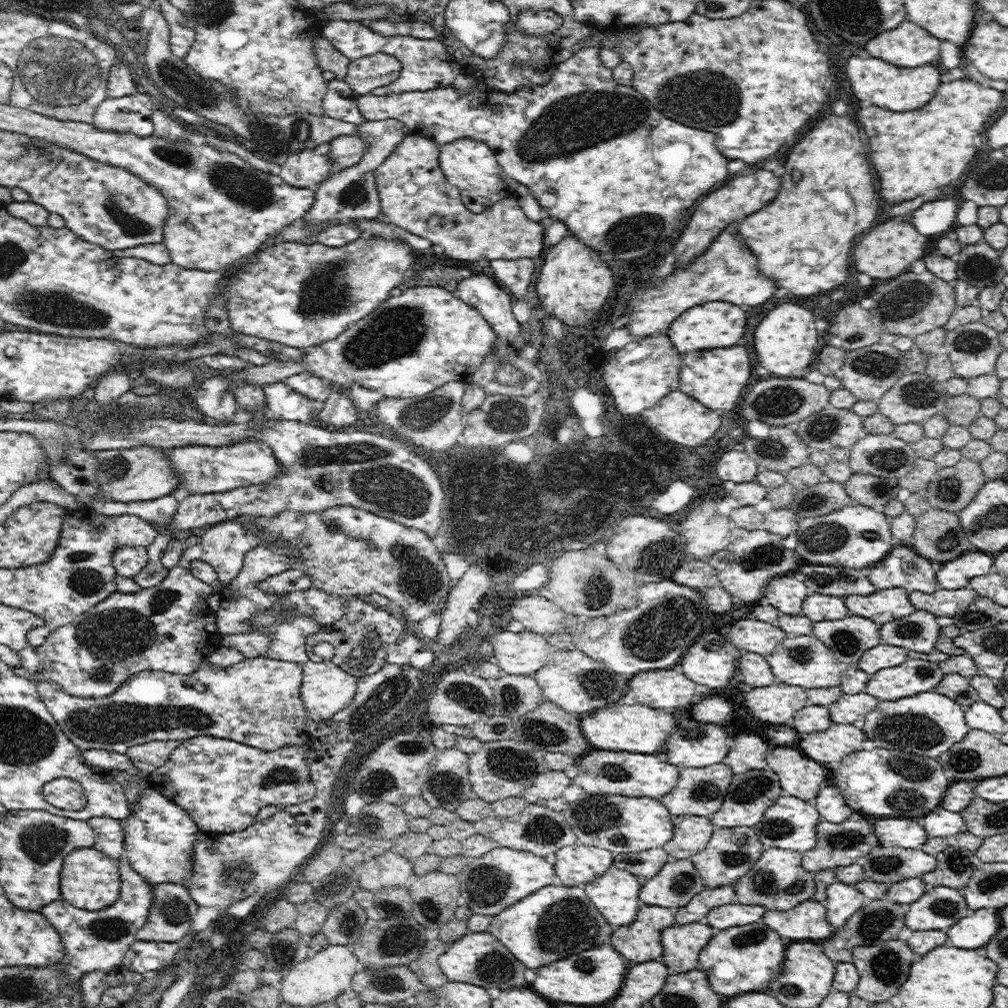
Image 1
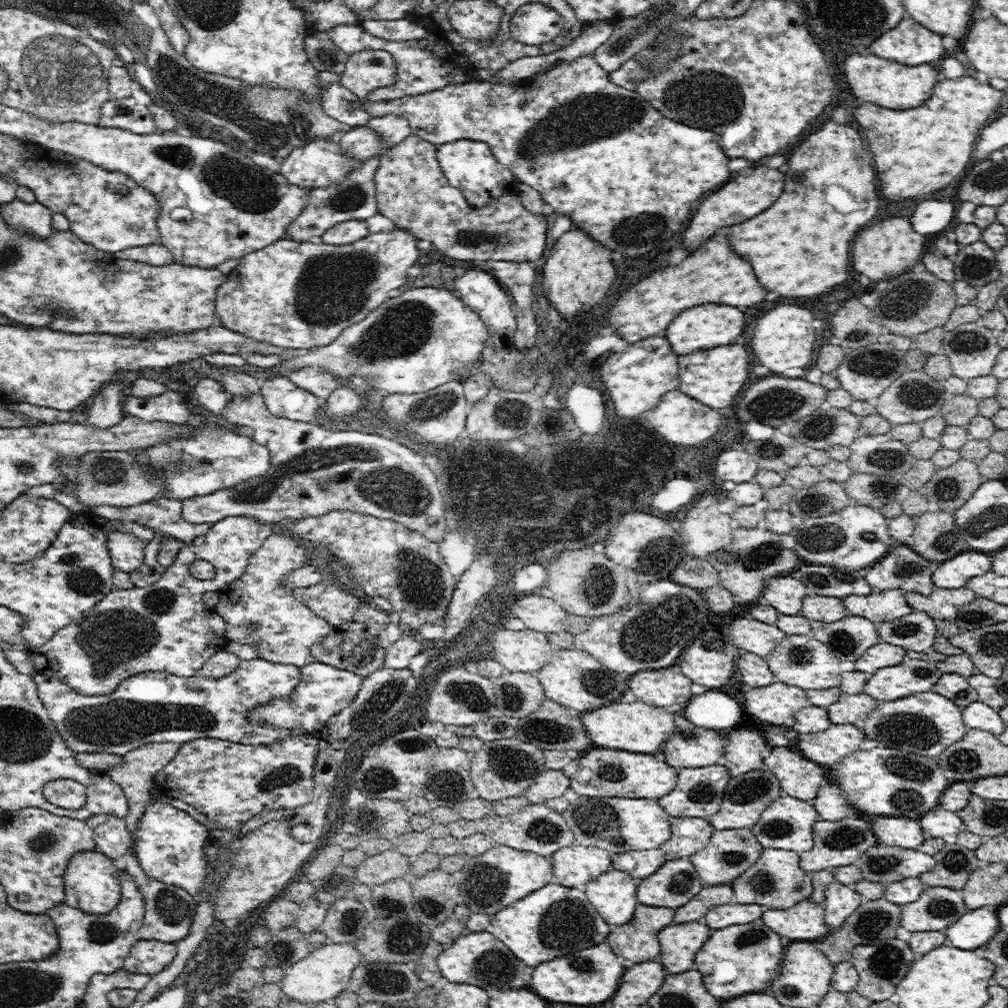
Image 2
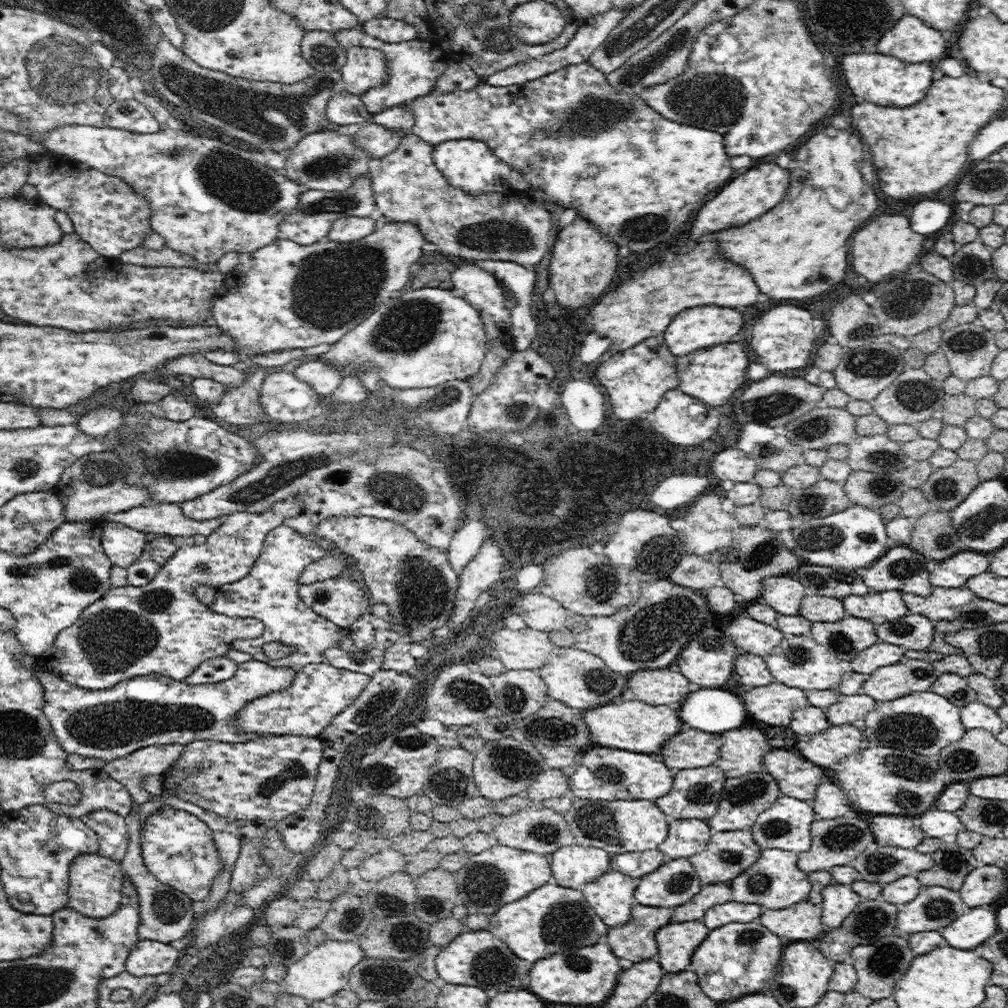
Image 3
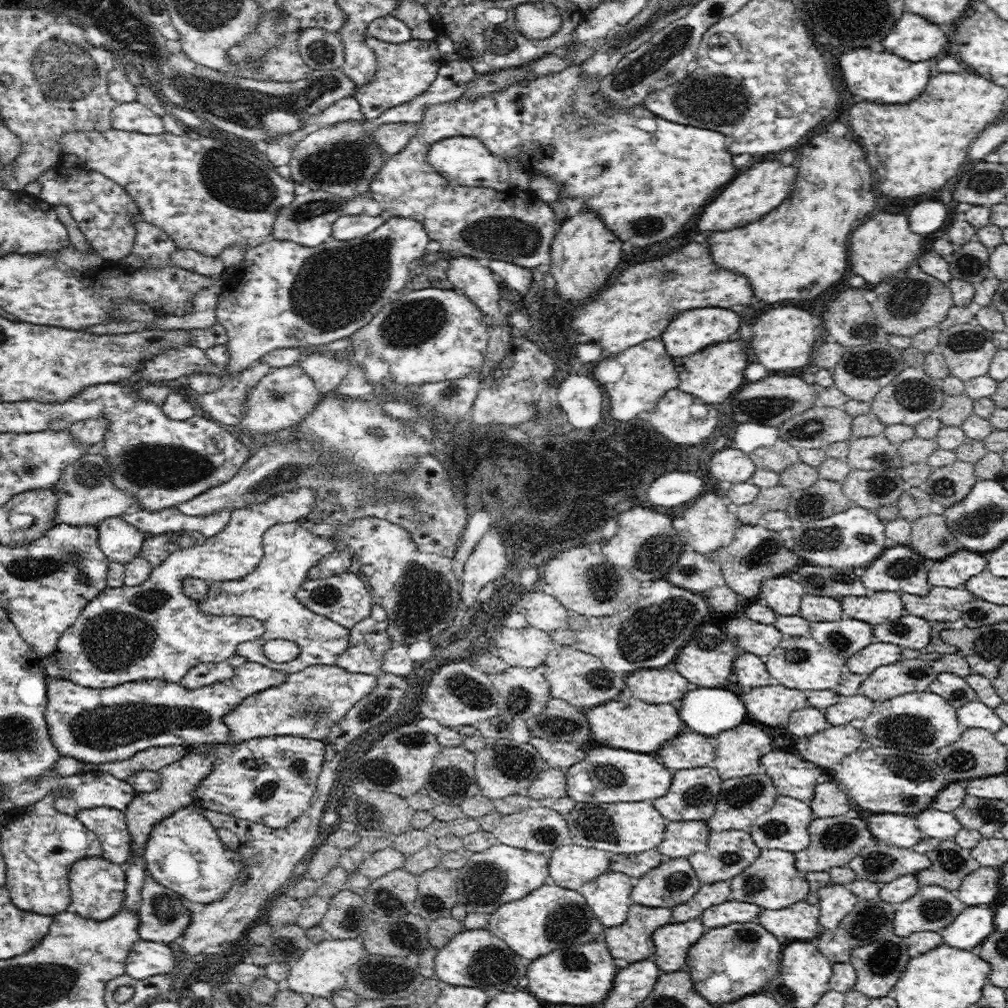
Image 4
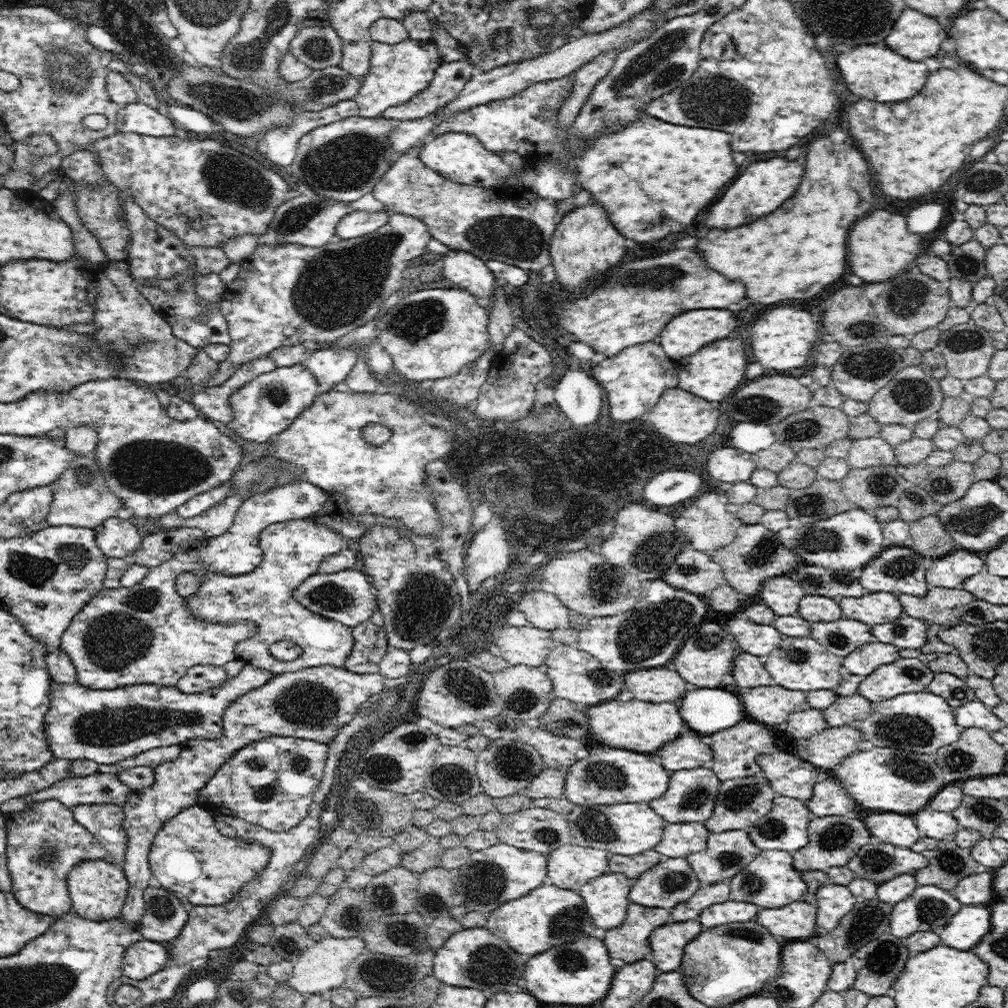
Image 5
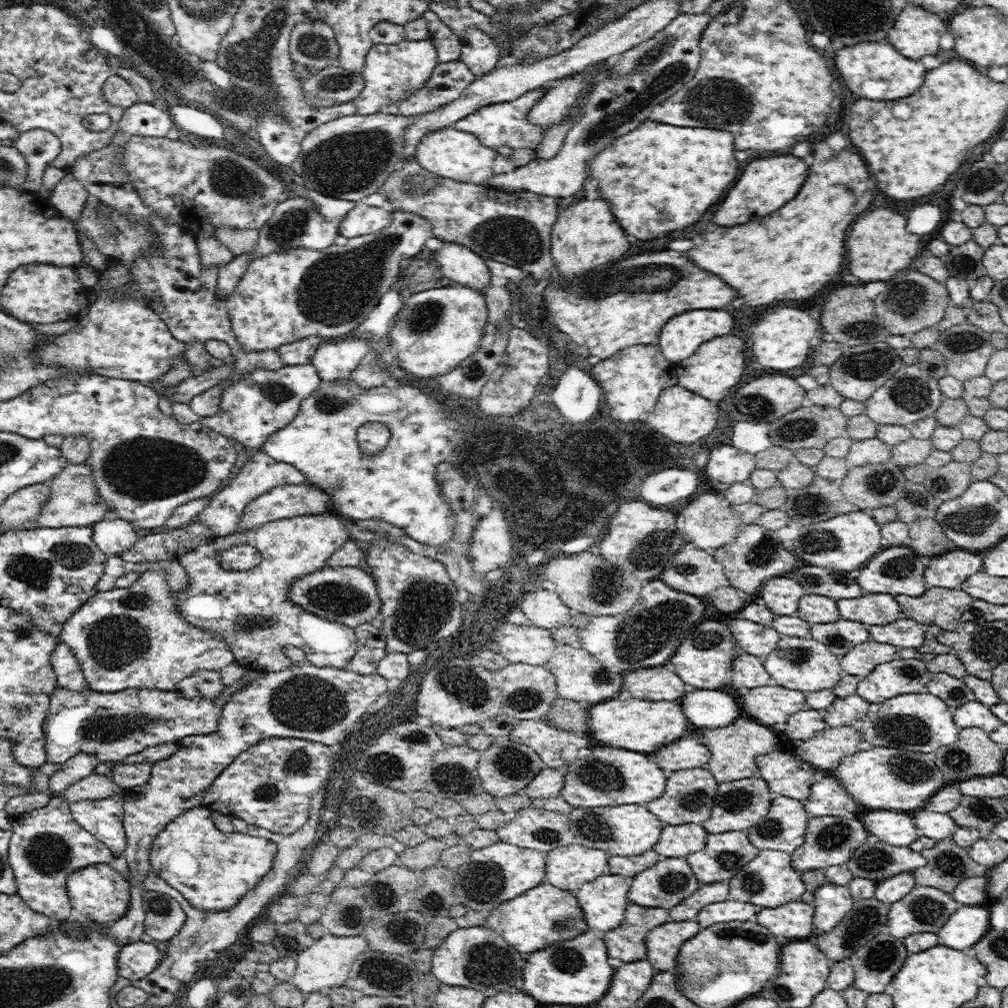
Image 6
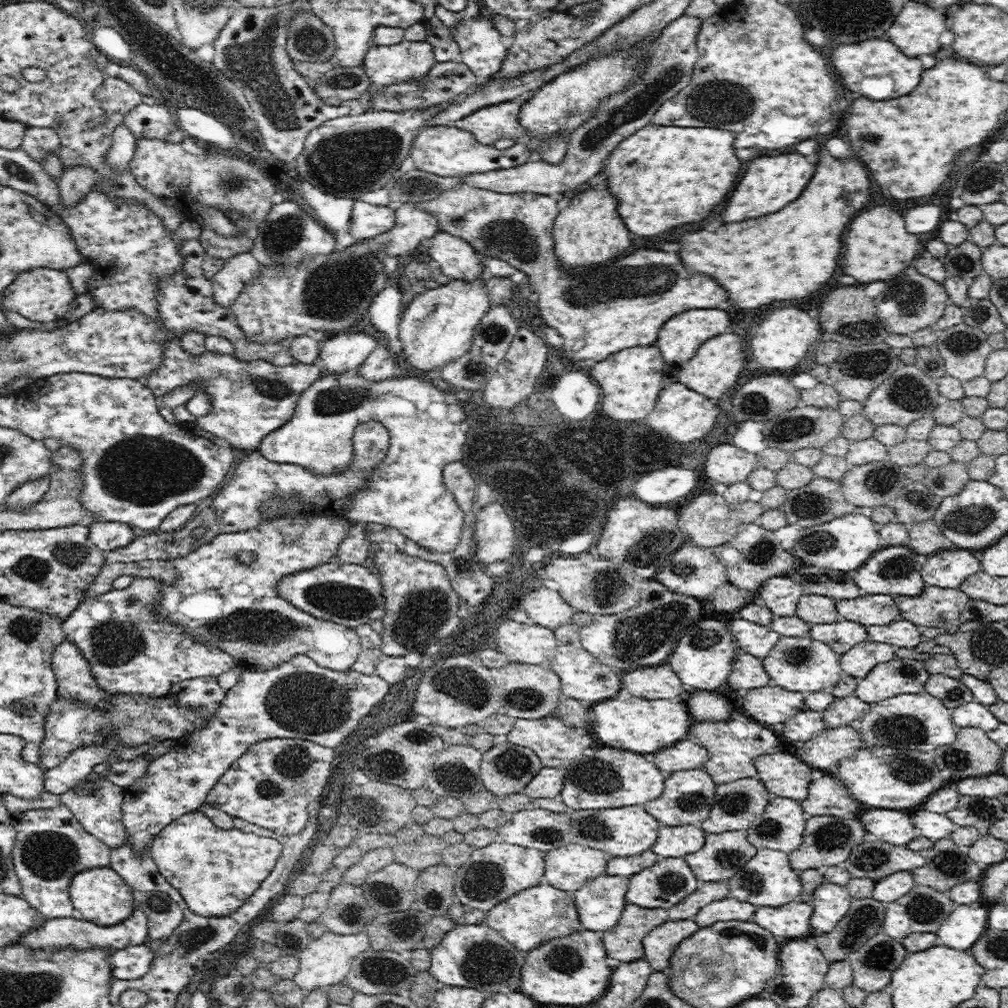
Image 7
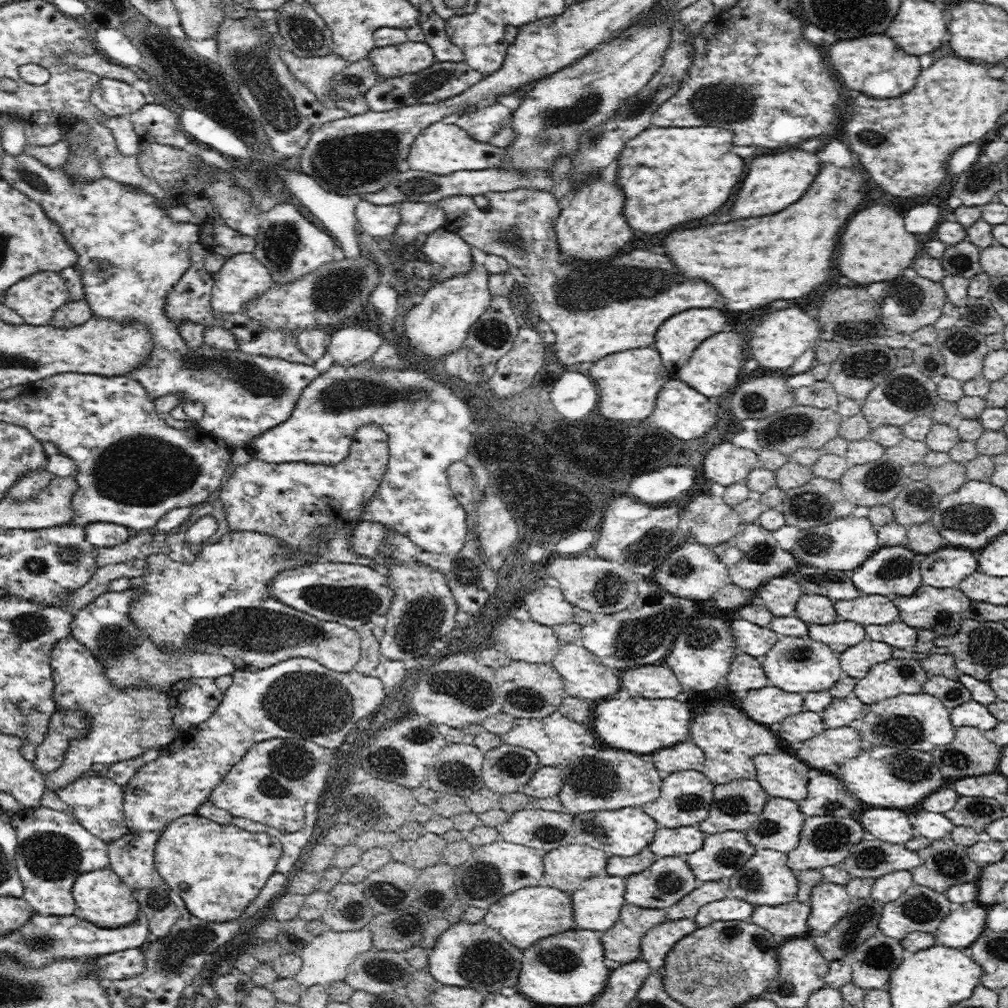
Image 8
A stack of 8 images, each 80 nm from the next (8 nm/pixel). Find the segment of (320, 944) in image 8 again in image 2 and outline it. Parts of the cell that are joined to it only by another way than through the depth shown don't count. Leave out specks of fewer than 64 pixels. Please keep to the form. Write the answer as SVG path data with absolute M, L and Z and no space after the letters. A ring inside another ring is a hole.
M326 942L321 948L312 949L304 960L290 968L280 982L282 995L302 1004L333 1001L344 989L348 988L352 972L361 964L360 953L349 943Z

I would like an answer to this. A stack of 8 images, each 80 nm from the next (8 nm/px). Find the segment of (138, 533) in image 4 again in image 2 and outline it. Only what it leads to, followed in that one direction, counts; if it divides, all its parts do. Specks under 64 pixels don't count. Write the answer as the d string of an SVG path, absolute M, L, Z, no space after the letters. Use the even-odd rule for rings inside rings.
M112 531L107 538L107 547L116 569L130 574L144 560L146 543L142 539L120 531Z

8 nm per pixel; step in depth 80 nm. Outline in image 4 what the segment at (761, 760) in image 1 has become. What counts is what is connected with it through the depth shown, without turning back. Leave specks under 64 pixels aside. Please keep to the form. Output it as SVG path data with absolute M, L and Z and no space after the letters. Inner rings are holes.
M750 722L739 724L730 730L723 730L716 736L718 738L714 738L714 741L717 755L713 765L719 772L722 780L758 774L762 769L760 756L764 756L775 749L772 738L762 728L752 725Z

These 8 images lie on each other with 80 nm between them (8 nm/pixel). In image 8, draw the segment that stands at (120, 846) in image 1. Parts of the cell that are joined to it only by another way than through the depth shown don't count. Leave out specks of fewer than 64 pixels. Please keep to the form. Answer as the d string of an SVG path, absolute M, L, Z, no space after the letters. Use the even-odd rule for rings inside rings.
M105 773L91 777L82 776L55 791L66 804L72 807L72 815L78 823L102 841L110 844L110 842L122 838L126 832L129 832L127 823L124 820L123 787L117 785L110 777L106 776Z

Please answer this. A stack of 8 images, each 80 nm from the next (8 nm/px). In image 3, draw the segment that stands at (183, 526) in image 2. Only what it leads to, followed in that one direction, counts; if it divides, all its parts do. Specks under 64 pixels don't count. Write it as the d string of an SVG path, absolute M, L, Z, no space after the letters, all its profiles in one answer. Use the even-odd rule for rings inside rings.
M149 499L146 503L130 508L126 512L108 512L103 517L106 521L122 523L130 528L145 532L150 537L159 535L208 536L220 528L223 517L210 520L194 520L184 515L178 503L162 503Z

